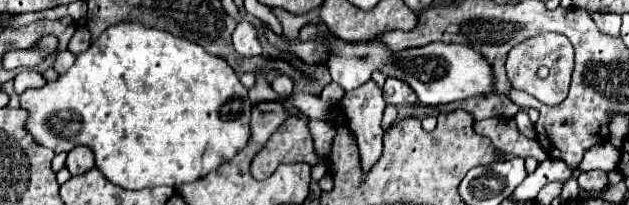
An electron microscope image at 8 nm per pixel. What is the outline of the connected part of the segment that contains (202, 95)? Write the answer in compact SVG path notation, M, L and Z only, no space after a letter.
M117 23L113 27L107 27L97 39L91 41L91 45L85 53L77 55L73 67L67 73L59 75L59 79L55 83L45 83L41 89L27 89L21 95L21 109L25 109L29 115L29 119L25 119L25 129L33 135L33 139L39 145L53 149L55 153L63 153L63 151L69 153L77 145L89 147L95 155L97 169L111 183L115 183L123 189L143 189L143 187L159 187L159 185L181 187L185 183L191 183L191 181L205 177L209 171L217 169L223 161L231 159L237 151L241 151L245 147L245 143L249 141L251 107L253 107L253 103L247 97L247 89L241 85L235 71L223 59L217 59L217 57L205 53L197 43L189 43L189 39L169 35L169 31L145 27L141 23Z

